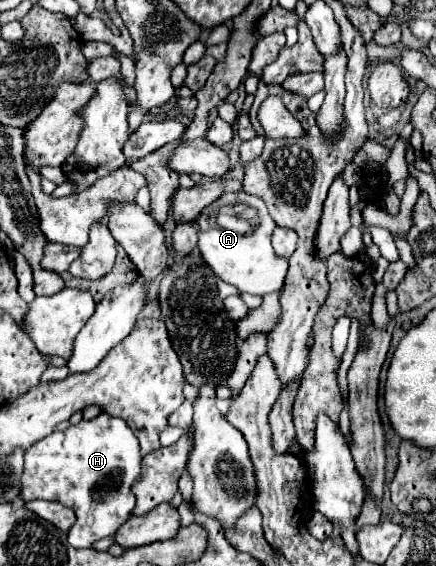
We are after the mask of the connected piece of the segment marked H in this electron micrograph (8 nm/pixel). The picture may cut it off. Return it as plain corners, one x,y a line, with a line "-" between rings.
99,414
93,420
81,420
77,426
69,426
65,432
49,434
25,452
19,500
53,500
73,508
77,514
77,522
75,528
69,530
69,544
75,548
91,548
95,540
113,536
117,528
131,516
131,510
135,508
135,494
131,494
131,486
139,478
139,474
141,454
135,434
121,418

